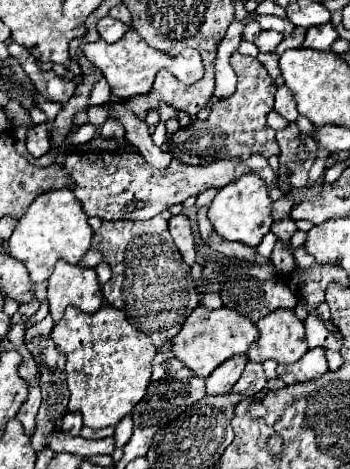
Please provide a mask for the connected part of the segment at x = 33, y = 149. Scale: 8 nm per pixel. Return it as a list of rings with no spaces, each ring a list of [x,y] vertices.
[[[32,125],[28,131],[28,139],[26,139],[26,149],[34,155],[34,157],[42,157],[50,151],[50,133],[46,125]]]

